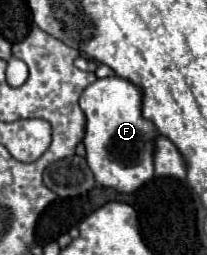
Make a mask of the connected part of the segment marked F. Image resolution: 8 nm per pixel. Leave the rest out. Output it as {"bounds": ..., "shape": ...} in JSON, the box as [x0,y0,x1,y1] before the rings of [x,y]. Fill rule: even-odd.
{"bounds":[79,76,159,194],"shape":[[[119,76],[101,78],[89,84],[79,98],[79,106],[87,116],[83,138],[87,150],[87,164],[99,186],[113,188],[121,194],[135,192],[139,186],[153,178],[155,170],[153,152],[159,132],[151,120],[143,118],[141,100],[141,88]]]}

